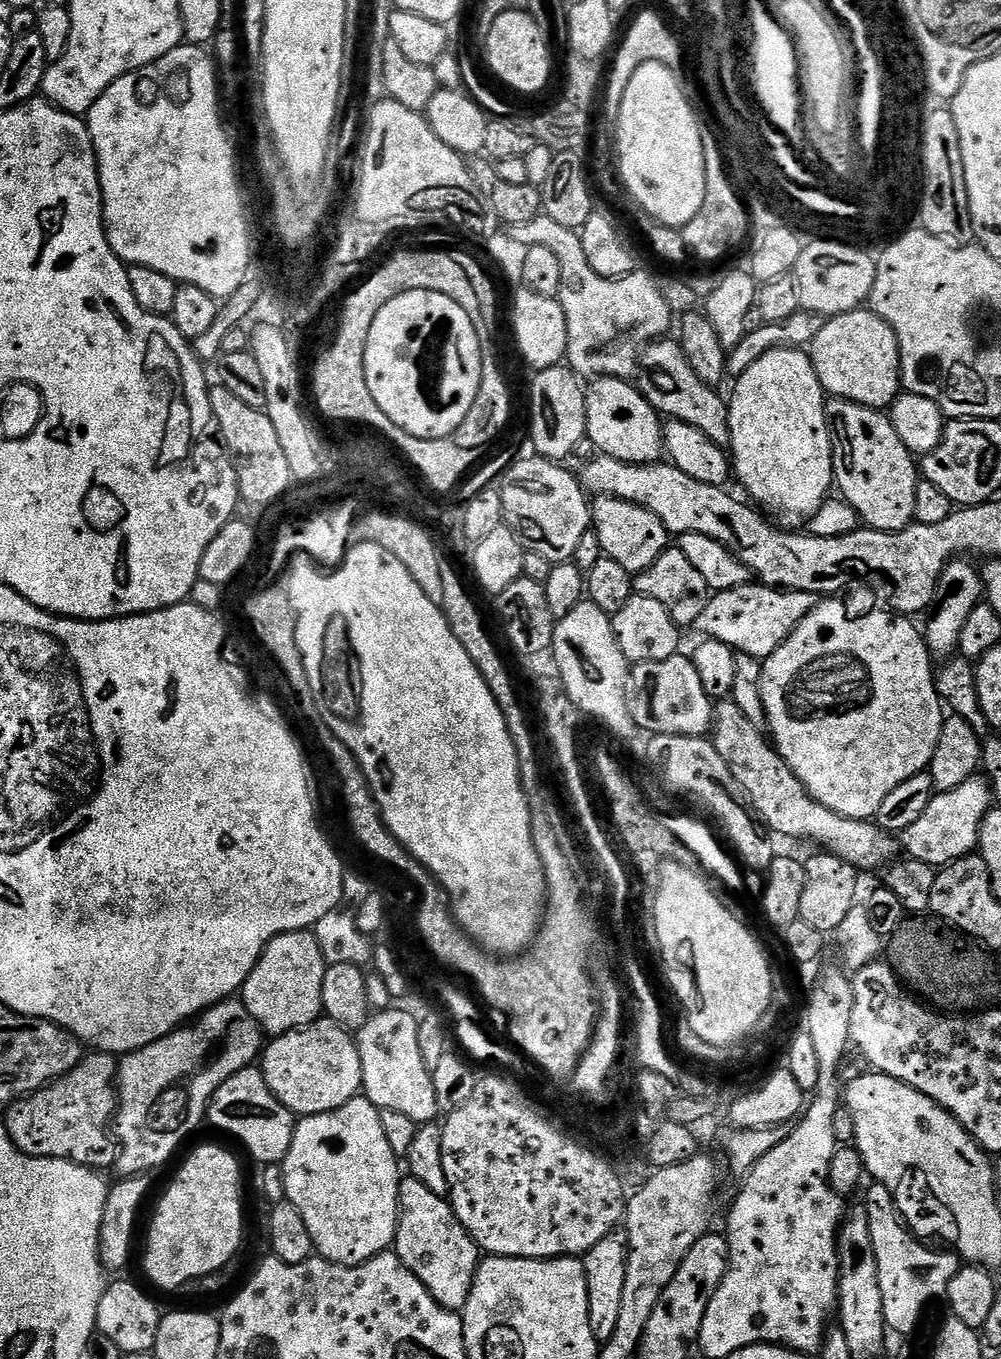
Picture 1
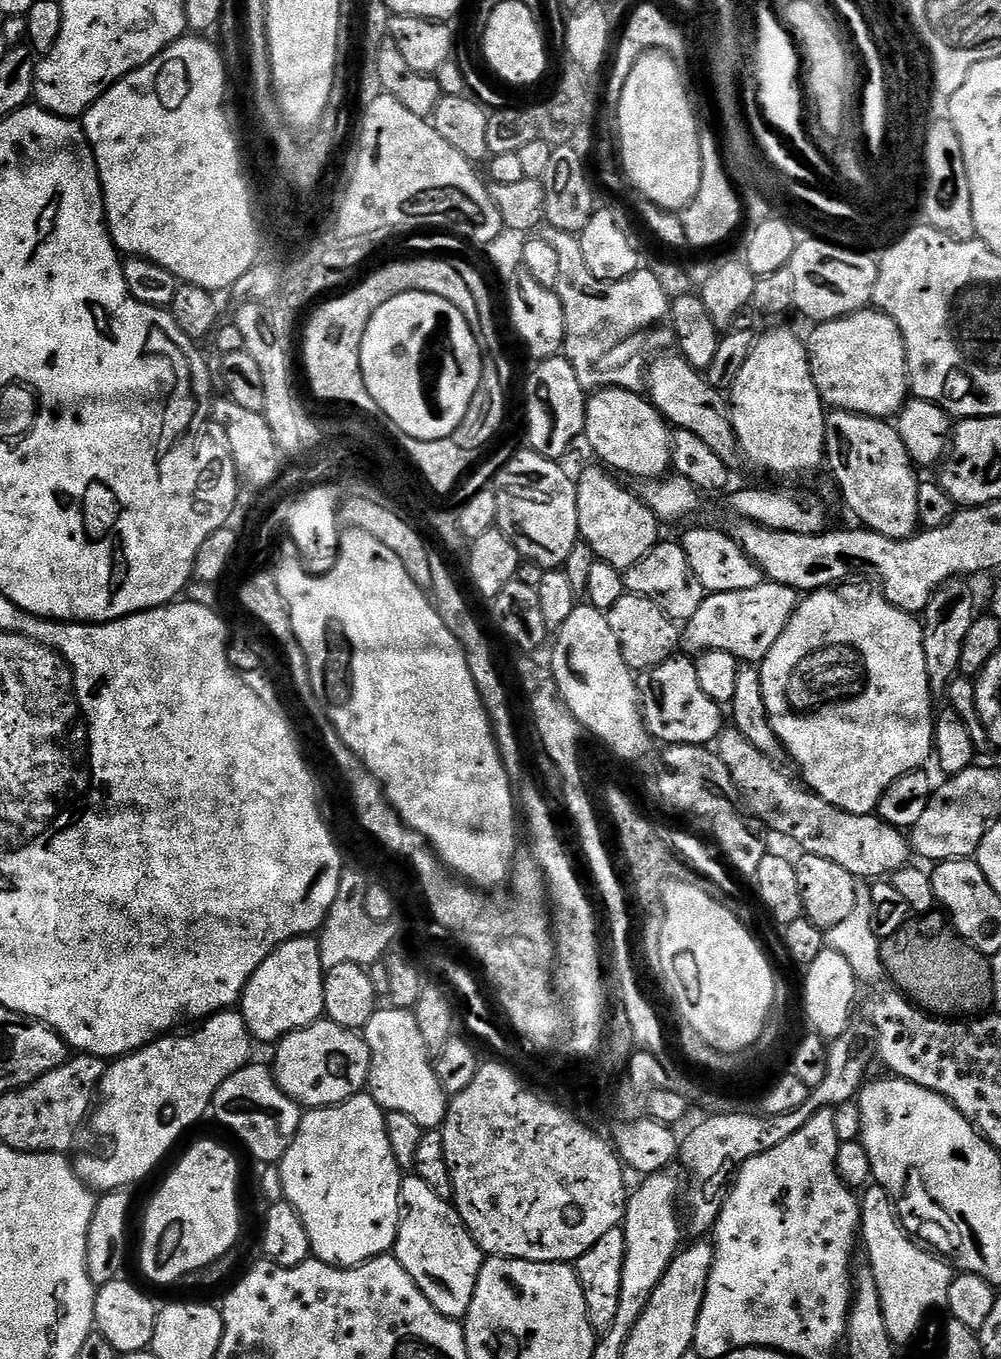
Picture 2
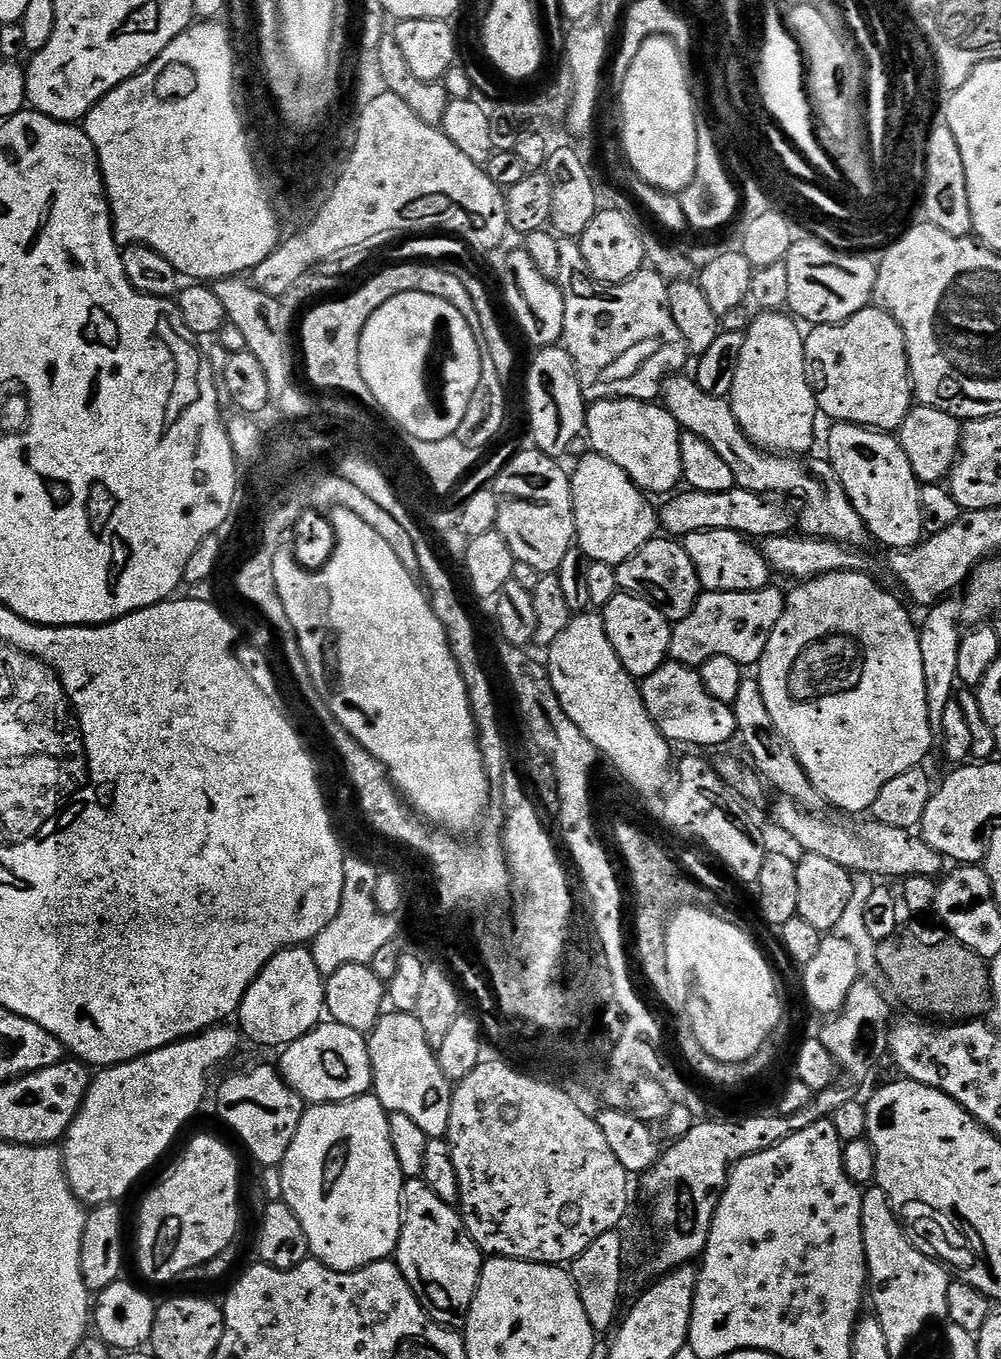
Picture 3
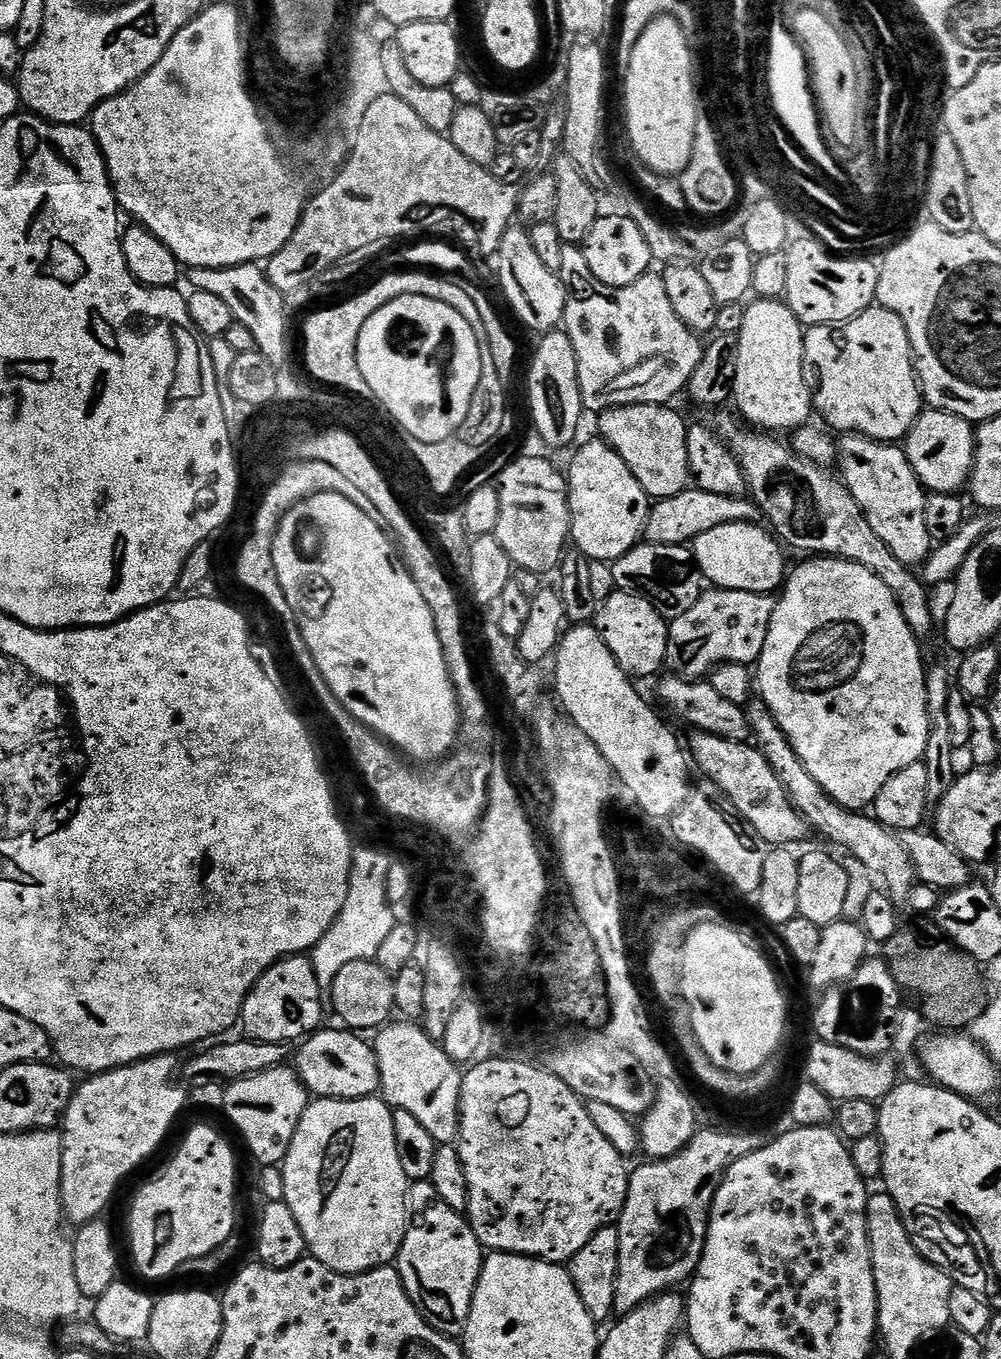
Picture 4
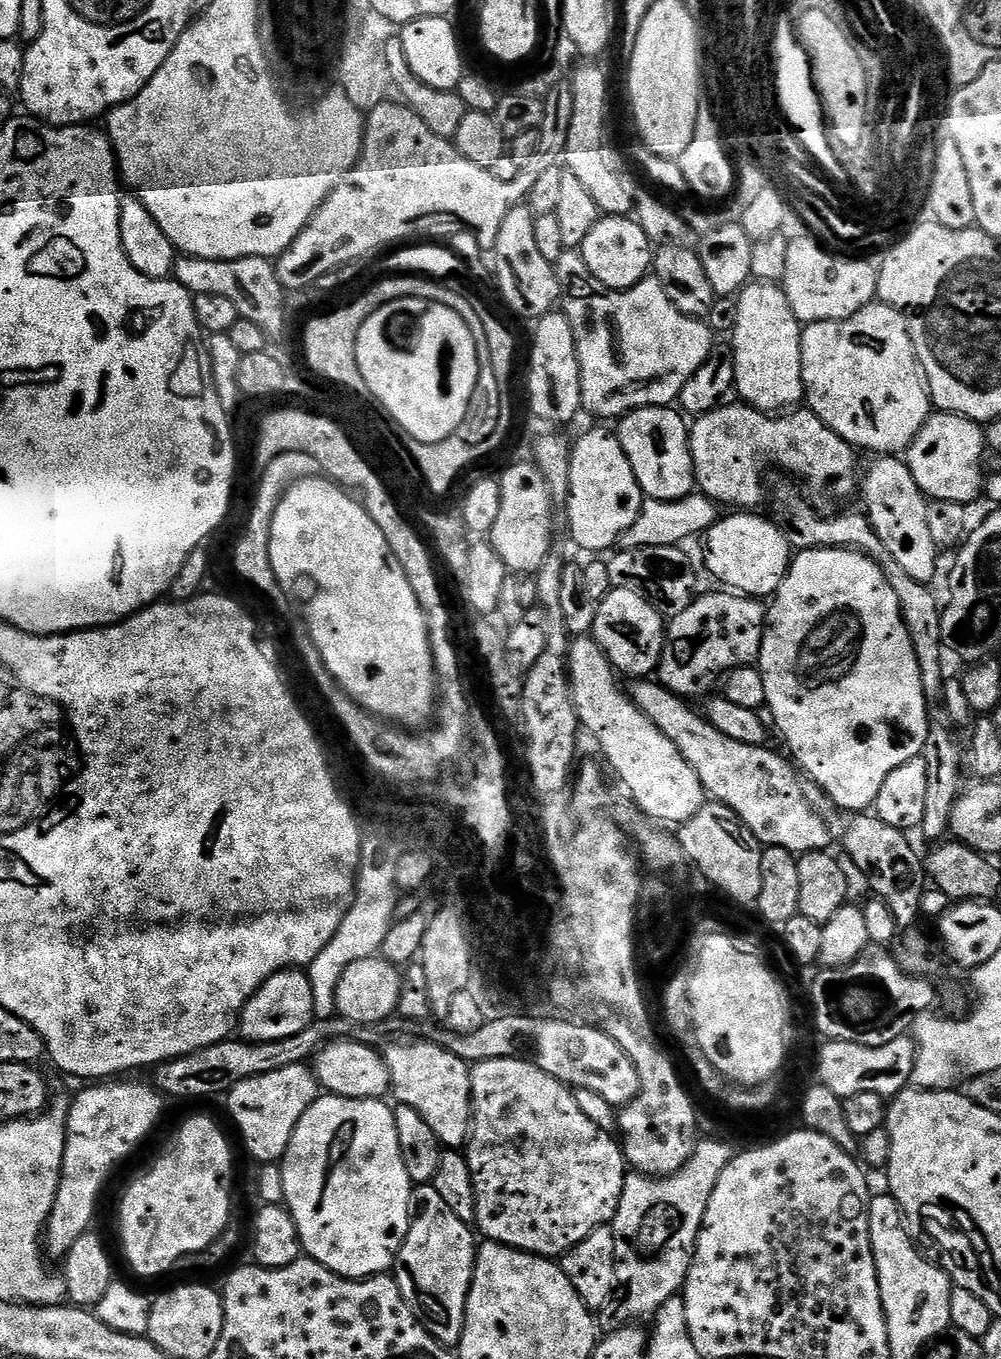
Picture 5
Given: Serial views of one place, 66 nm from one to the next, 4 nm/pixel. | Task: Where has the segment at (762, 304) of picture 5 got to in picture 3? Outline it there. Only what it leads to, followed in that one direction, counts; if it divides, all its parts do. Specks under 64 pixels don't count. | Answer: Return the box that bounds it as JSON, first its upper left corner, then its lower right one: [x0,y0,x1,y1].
[730,311,818,454]

